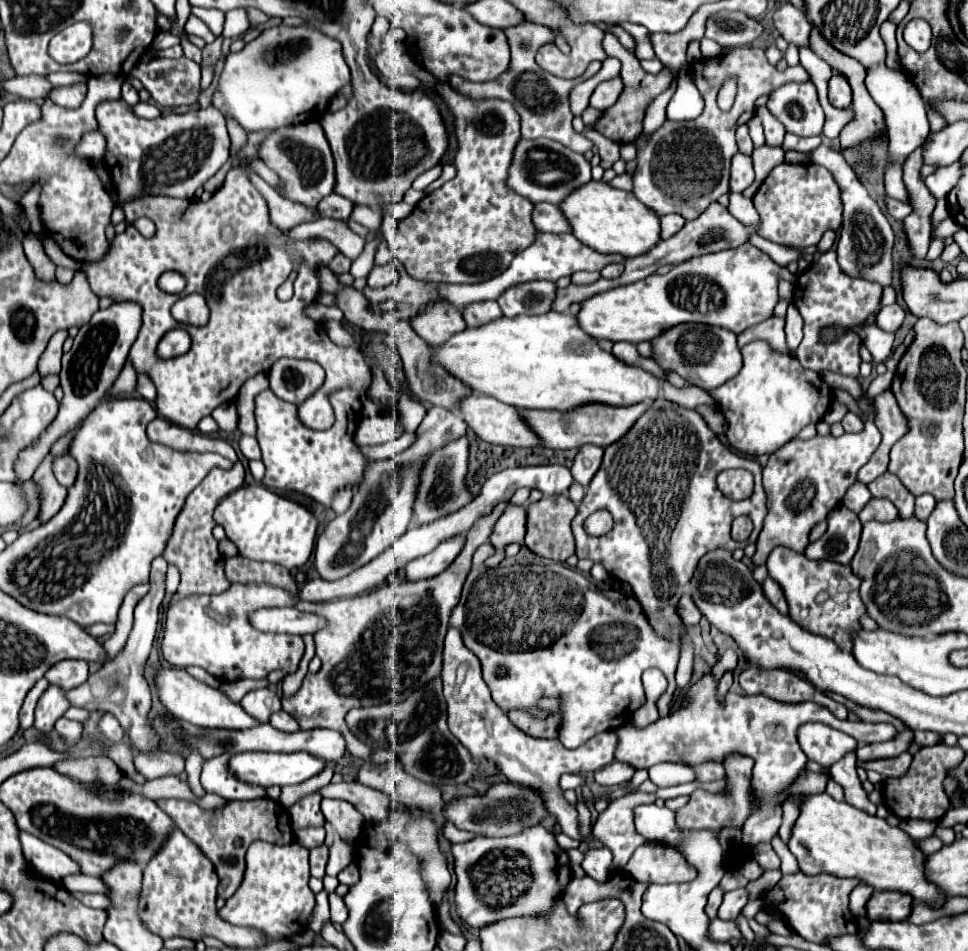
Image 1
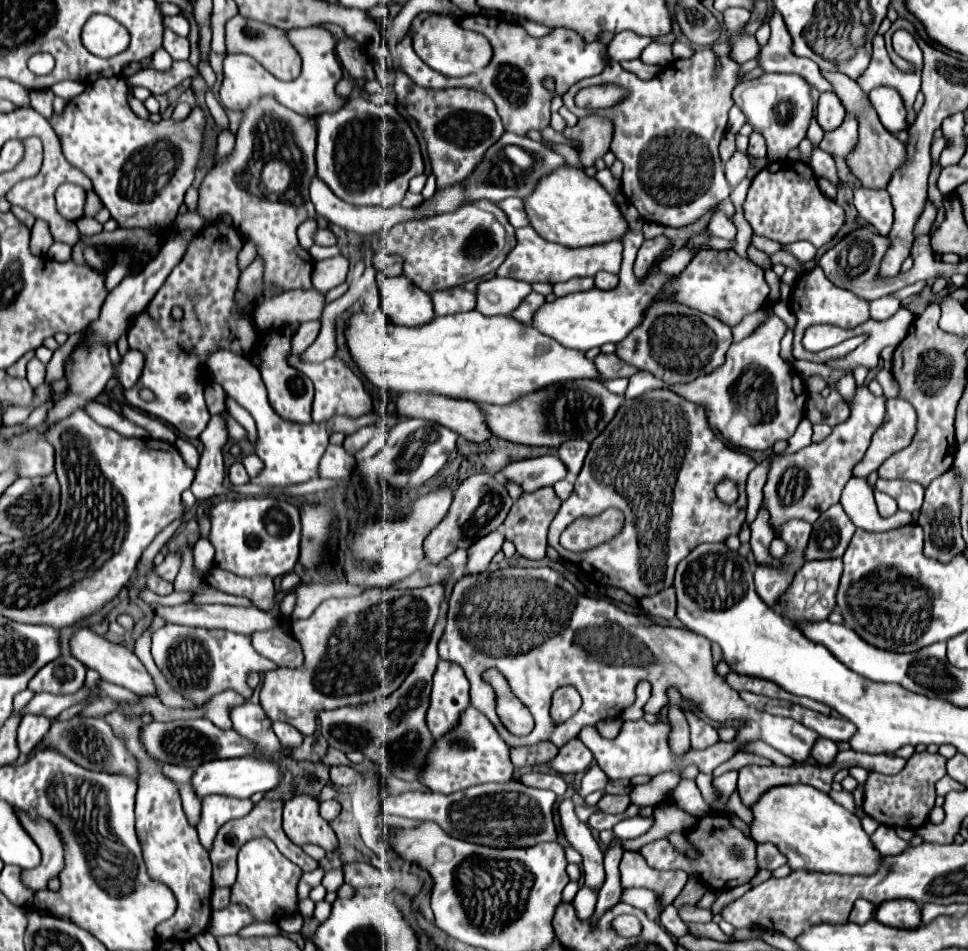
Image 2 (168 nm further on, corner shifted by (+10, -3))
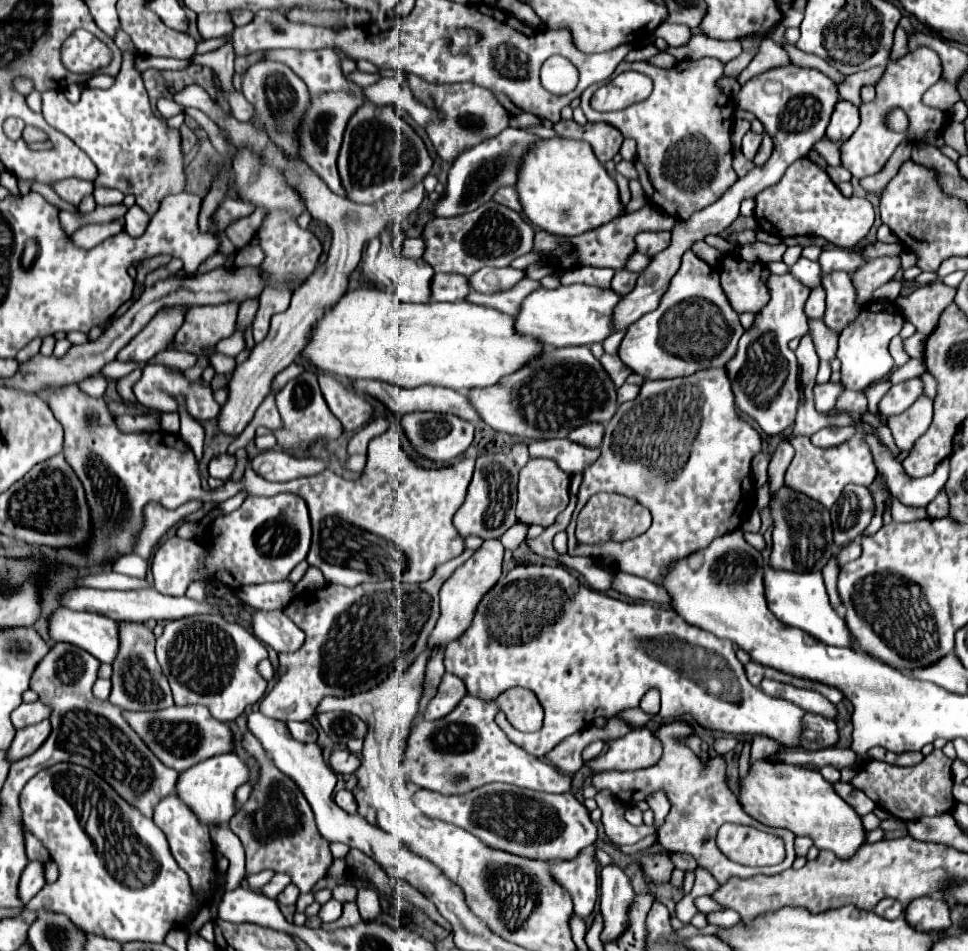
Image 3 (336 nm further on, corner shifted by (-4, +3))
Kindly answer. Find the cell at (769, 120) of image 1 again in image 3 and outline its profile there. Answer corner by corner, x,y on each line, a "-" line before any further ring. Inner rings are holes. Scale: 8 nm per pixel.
764,135
764,141
762,141
762,145
760,145
756,157
752,159
752,163
754,163
754,165
764,165
764,163
768,161
770,153
772,153
772,139
770,139
768,135

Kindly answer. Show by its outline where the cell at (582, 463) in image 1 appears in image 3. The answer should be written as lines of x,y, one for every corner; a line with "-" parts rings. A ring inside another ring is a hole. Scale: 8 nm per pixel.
580,425
578,429
572,429
568,439
588,445
588,447
598,447
604,435
604,425

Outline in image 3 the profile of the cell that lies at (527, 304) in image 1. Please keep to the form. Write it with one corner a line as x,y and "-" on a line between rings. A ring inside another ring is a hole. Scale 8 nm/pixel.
504,267
504,269
478,269
478,273
470,275
470,289
478,293
498,293
514,287
524,277
522,271

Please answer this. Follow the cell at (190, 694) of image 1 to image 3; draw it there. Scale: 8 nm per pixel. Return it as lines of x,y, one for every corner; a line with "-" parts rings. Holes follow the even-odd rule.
60,607
48,617
48,635
88,651
100,663
112,663
118,653
118,625
102,615

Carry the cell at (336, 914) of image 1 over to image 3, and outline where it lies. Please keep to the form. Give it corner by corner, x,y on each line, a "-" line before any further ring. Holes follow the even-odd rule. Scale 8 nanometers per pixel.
330,899
328,903
324,903
324,905
320,907
320,913
318,913
318,917
320,917
324,923
336,921
340,915
342,915
342,903
336,901
336,899

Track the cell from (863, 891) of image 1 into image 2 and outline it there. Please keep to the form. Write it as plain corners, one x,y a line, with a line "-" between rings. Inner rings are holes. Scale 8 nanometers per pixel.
858,899
858,901
854,903
854,907
852,907
850,921
862,925
862,923
866,923
868,919
874,917
874,911
876,911
876,905
872,905
872,903
866,901
866,899

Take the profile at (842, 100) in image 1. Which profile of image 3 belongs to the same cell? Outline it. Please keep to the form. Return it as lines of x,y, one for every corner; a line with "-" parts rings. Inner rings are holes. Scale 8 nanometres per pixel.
838,101
836,109
832,113
830,125
826,129
826,139
842,143
856,131
858,123
860,123
858,109
852,103
848,103
848,101

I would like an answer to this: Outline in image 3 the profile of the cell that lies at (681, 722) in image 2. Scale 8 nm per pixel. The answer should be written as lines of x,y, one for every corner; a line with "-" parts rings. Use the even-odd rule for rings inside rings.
680,721
660,725
654,735
662,741
662,747
664,747
664,753
662,753
658,763
654,763
652,767
646,767
646,769
638,769
638,771
596,773
592,777
592,787
596,787
598,791
602,791
602,789
612,791
612,795
616,795
618,801
622,801
624,805
636,805
638,801
646,801
648,795
652,795
656,791
664,791
668,801
670,801
670,813
666,815
666,823
658,829
658,843
668,853
678,851
678,853
692,855
698,861
700,867
708,869
716,877
718,883
726,883
732,875
750,877
750,875
764,873
764,871
780,873
780,871
792,867
792,863
796,859
796,851
794,851
794,837
796,835
790,833
788,829
774,829
774,827
762,825
760,821
754,821
752,817
748,817
744,813
736,795
726,785
726,761
724,761
724,757
710,757
708,761
702,761
696,753
692,753
686,745
682,745
678,741
678,737
692,735
692,729
686,723
680,723
-
724,823
750,825
750,827
756,827
756,829
762,829
762,831
768,831
768,833
782,837
784,843
786,843
786,859
780,865
766,867
766,869
744,867
744,865
730,861
716,847
716,831

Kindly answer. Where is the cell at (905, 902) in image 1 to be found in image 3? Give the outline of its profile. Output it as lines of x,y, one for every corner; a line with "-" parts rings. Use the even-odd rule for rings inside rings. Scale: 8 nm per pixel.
920,897
910,903
906,907
906,921
924,933
942,933
952,925
948,903
932,897

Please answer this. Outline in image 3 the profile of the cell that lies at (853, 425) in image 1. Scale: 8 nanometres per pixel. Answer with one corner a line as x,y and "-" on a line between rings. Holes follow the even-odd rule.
844,391
844,395
836,403
838,411
848,411
854,415
864,415
868,411
868,401
866,395
860,391

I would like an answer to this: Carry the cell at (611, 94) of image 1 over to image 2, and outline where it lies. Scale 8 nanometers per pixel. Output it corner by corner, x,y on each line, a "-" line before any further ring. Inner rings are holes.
700,47
696,51
696,55
690,59
672,61
670,67
666,67
656,79
650,79
650,81
642,81
636,75
624,71
620,67
620,63
616,63
616,61
608,61
608,65
604,67
604,71
600,75
582,79
576,85
572,85
564,93
564,105
576,117
584,117
586,111
590,111
590,113
606,115
614,121
614,139
612,139
610,151
616,155
616,159
620,159
624,163
622,193
632,201
632,205
638,209
642,219
656,221
666,227
686,227
688,223
694,223
696,219
700,219
700,215
706,215
706,211
710,211
712,207
716,207
718,203
722,203
730,197
732,189
724,177
724,163
718,155
718,143
722,141
722,137
726,133
728,111
732,107
734,87
742,81
756,79
762,73
764,73
762,69
742,73
740,63
736,63
730,55
718,57
712,51
712,47
-
716,61
720,61
722,71
714,79
-
610,83
620,85
628,91
626,97
620,103
616,103
614,107
610,107
610,109
580,109
574,103
574,97
580,89
592,87
592,85
610,85

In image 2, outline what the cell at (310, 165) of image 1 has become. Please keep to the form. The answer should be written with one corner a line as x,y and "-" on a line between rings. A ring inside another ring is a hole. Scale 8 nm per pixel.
260,99
244,111
236,135
234,153
218,167
212,167
198,189
196,211
176,217
180,231
200,231
204,223
212,223
216,215
230,213
234,227
244,239
258,245
264,257
264,283
272,281
282,289
312,289
314,259
298,245
296,229
306,219
316,219
310,201
310,181
316,177
316,123
314,119
296,115
280,107
274,99

